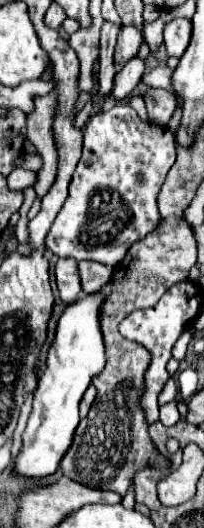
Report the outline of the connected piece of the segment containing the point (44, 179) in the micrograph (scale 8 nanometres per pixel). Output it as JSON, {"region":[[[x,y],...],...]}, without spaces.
{"region":[[[51,91],[47,95],[38,97],[34,101],[35,111],[27,115],[27,139],[37,147],[39,155],[43,157],[43,167],[37,173],[37,183],[34,190],[39,197],[47,195],[55,177],[57,177],[57,147],[53,141],[53,121],[57,107],[57,93]]]}

